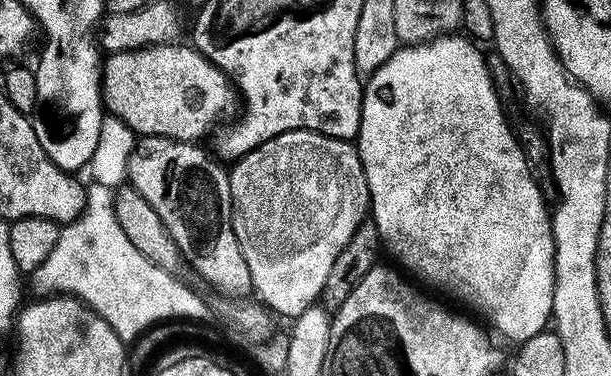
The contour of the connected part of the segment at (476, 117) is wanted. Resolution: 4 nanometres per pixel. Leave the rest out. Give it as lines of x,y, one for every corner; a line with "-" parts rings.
448,34
439,36
436,40
429,40
425,44
396,48
395,53
380,68
366,77
357,151
363,163
367,189
371,195
369,216
375,221
380,241
385,245
386,251
388,248
412,272
412,277
420,276
425,283
456,296
461,303
472,308
470,311
480,321
486,322
492,329
495,327
505,339
512,340
512,345
518,346
523,341
533,338
533,334
544,331
552,319
555,243
551,233
551,212
549,204
543,201
543,192
539,189
538,182
531,177
532,165
523,152
522,143
517,136
515,140
510,126
507,125
507,116
503,113
499,92
491,81
487,60
479,53
478,47
480,48
480,45
466,35

